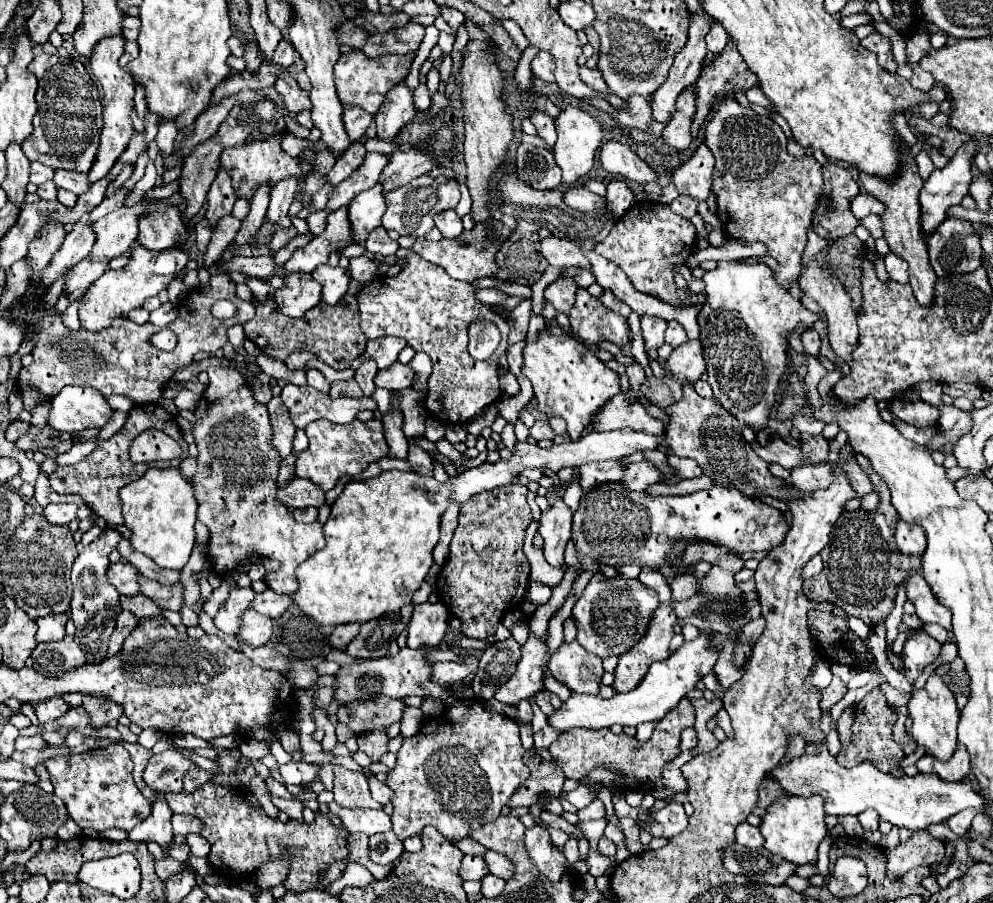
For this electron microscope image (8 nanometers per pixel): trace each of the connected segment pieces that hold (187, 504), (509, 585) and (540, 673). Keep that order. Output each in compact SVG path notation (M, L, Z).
M148 469L132 485L120 489L124 525L132 533L130 543L136 551L150 557L162 569L176 569L188 563L194 547L194 523L196 523L196 497L192 483L186 481L178 469Z
M516 481L512 485L476 493L460 507L458 527L450 541L450 555L436 579L436 591L440 601L452 611L452 615L456 615L462 621L460 631L466 637L486 639L486 635L496 633L496 623L500 621L500 617L506 611L512 611L514 605L524 601L524 595L528 589L530 565L522 551L522 545L524 545L526 527L532 521L530 507L526 503L526 493L528 489L520 481Z
M530 635L522 645L522 659L514 677L496 691L496 699L502 703L518 705L520 699L526 699L540 689L544 689L544 659L548 655L548 635L536 637Z

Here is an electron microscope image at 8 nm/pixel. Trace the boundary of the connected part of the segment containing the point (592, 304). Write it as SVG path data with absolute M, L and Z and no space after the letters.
M578 289L576 303L568 317L574 337L582 339L586 345L596 345L600 339L606 339L620 347L630 341L630 327L626 317L620 317L618 313L606 309L586 289Z

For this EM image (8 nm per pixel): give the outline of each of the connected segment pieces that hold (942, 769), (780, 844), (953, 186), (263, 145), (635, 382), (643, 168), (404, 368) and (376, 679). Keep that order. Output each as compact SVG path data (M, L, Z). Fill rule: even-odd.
M958 745L956 753L952 755L952 761L942 763L942 761L936 761L936 759L924 755L918 761L918 769L922 773L934 773L944 781L964 781L970 773L970 757L968 757L968 751L964 749L964 745Z
M786 795L786 797L776 799L772 805L766 807L766 813L762 815L762 823L760 823L760 833L766 841L764 849L796 865L816 863L818 845L828 835L824 815L826 815L824 801L820 795L810 795L810 797Z
M970 139L968 143L964 143L944 169L934 169L932 171L932 175L928 177L928 181L920 189L920 197L918 197L918 201L920 201L920 227L922 227L924 235L934 233L936 227L946 219L948 209L954 207L954 205L960 205L962 197L968 193L968 187L972 183L970 159L974 155L974 149L976 149L976 141L974 139Z
M270 137L266 141L258 141L258 143L248 143L248 145L240 145L240 147L232 147L226 149L220 157L220 163L232 173L232 185L236 187L236 195L238 197L246 197L252 199L252 195L256 193L254 185L262 185L266 181L270 181L272 185L284 177L290 175L300 175L300 163L298 159L288 157L282 149L280 149L280 137ZM244 179L244 181L242 181Z
M636 361L630 363L630 365L626 365L626 375L628 375L628 379L630 379L630 389L632 389L630 397L642 397L642 393L640 393L640 385L642 385L644 379L646 379L642 365L636 363Z
M608 141L602 147L600 161L602 161L602 169L612 175L622 175L636 183L648 183L648 181L658 183L660 181L656 171L644 159L640 159L628 145L622 145L622 143Z
M396 361L392 367L378 371L378 375L374 377L374 385L376 387L384 387L388 391L398 391L398 389L406 389L410 387L414 381L414 373L408 365L402 365L400 361Z
M400 649L398 655L394 657L380 657L380 659L358 659L356 663L342 665L340 671L336 673L336 683L334 683L334 701L340 705L350 705L352 701L370 701L376 699L378 695L386 695L390 699L404 699L408 695L420 695L428 697L432 695L434 699L440 699L444 705L452 703L450 691L432 683L432 663L424 659L426 649Z

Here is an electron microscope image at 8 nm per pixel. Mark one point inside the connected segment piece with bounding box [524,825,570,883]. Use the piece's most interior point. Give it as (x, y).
(546, 857)

